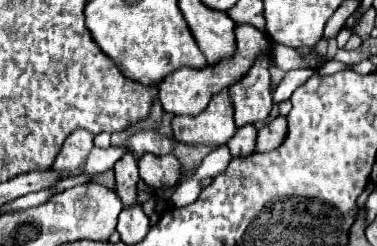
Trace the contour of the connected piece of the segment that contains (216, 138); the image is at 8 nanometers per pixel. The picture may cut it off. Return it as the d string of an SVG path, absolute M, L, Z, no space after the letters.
M229 88L219 94L213 94L207 108L197 116L175 116L173 136L183 144L207 144L223 146L237 132L233 122L233 102Z

